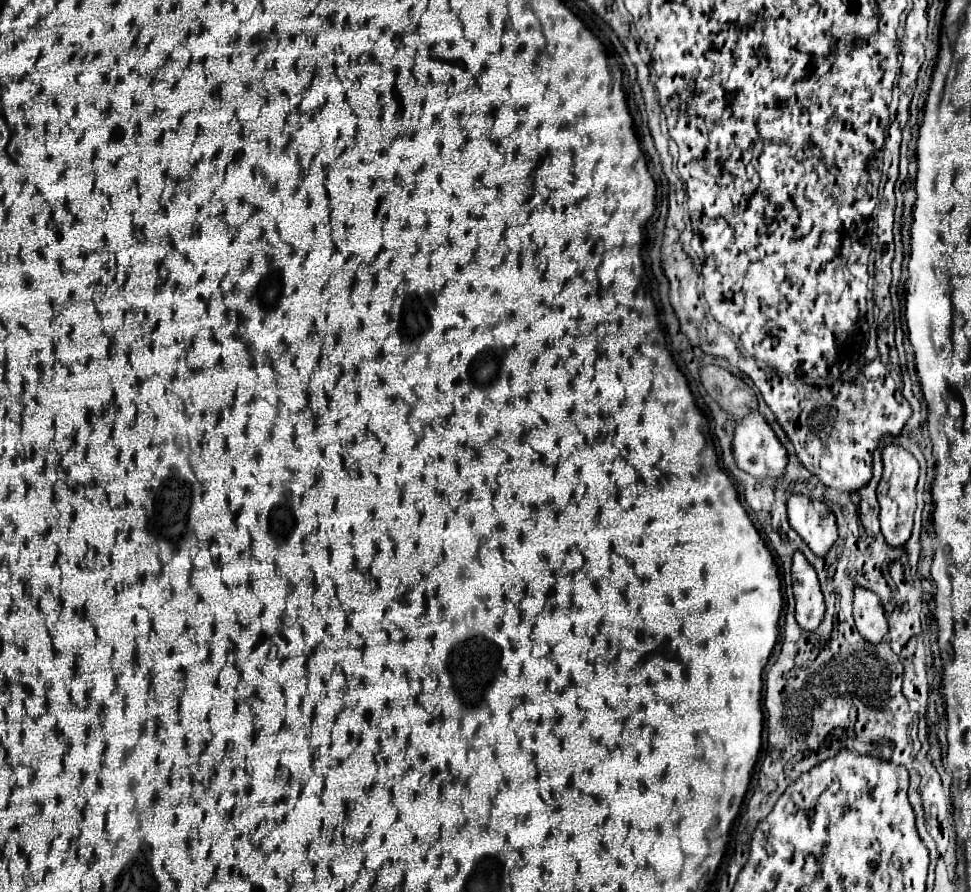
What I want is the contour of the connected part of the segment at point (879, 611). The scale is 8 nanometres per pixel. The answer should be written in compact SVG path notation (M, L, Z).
M861 585L855 587L853 617L855 617L857 631L869 643L879 643L887 635L887 619L885 619L885 611L879 595L875 595L873 591Z

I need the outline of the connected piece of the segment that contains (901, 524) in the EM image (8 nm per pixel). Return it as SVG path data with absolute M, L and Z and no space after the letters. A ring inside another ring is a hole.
M887 445L881 453L883 475L877 485L877 499L881 505L881 531L891 547L903 545L911 537L913 513L915 513L915 485L919 477L917 459L901 445Z

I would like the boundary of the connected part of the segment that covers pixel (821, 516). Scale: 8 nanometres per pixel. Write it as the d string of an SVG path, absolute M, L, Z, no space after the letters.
M789 495L785 507L789 523L797 535L811 547L815 555L825 557L837 539L833 509L825 501L811 499L807 495Z

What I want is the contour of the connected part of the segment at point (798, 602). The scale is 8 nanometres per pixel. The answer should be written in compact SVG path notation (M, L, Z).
M795 551L795 555L793 555L791 579L793 579L797 623L807 631L817 629L817 625L821 623L823 613L825 613L823 593L819 589L815 569L811 567L811 563L805 559L805 555L801 551Z

